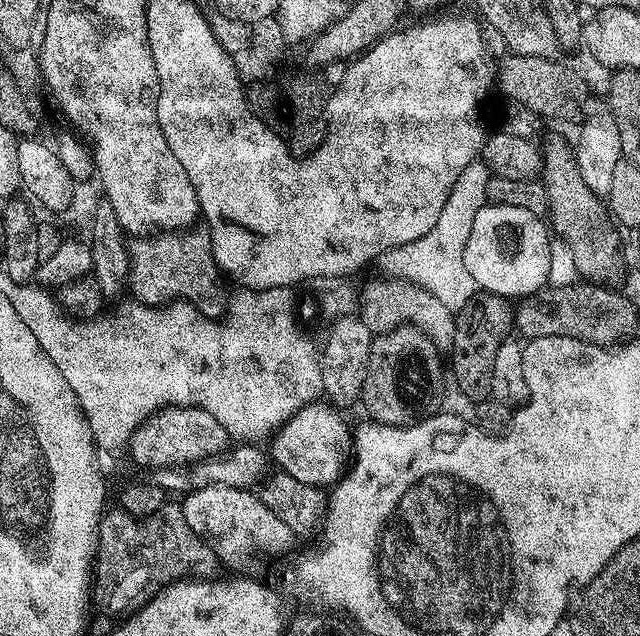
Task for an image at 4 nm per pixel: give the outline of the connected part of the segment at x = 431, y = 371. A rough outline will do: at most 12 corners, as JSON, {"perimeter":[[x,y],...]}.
{"perimeter":[[409,322],[375,335],[360,397],[375,424],[435,415],[440,350]]}

